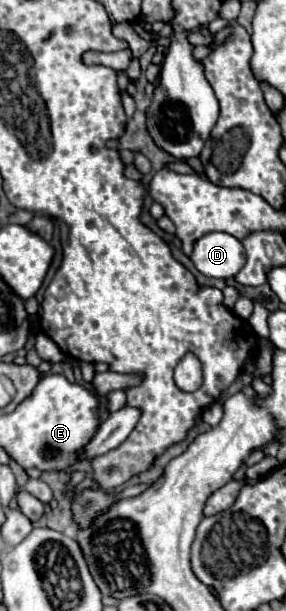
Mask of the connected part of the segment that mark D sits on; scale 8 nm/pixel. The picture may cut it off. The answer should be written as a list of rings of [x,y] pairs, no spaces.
[[[212,232],[194,242],[190,260],[204,276],[232,278],[242,270],[246,252],[242,242],[234,236]]]

